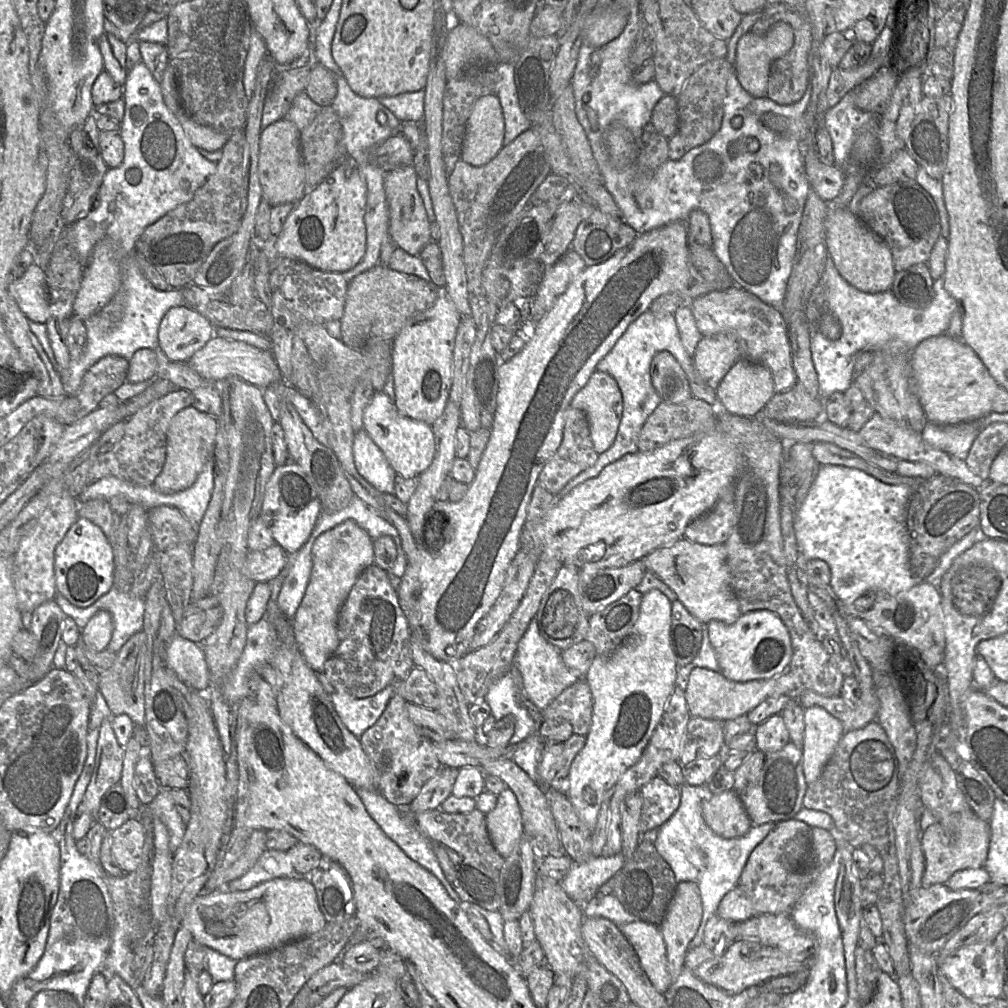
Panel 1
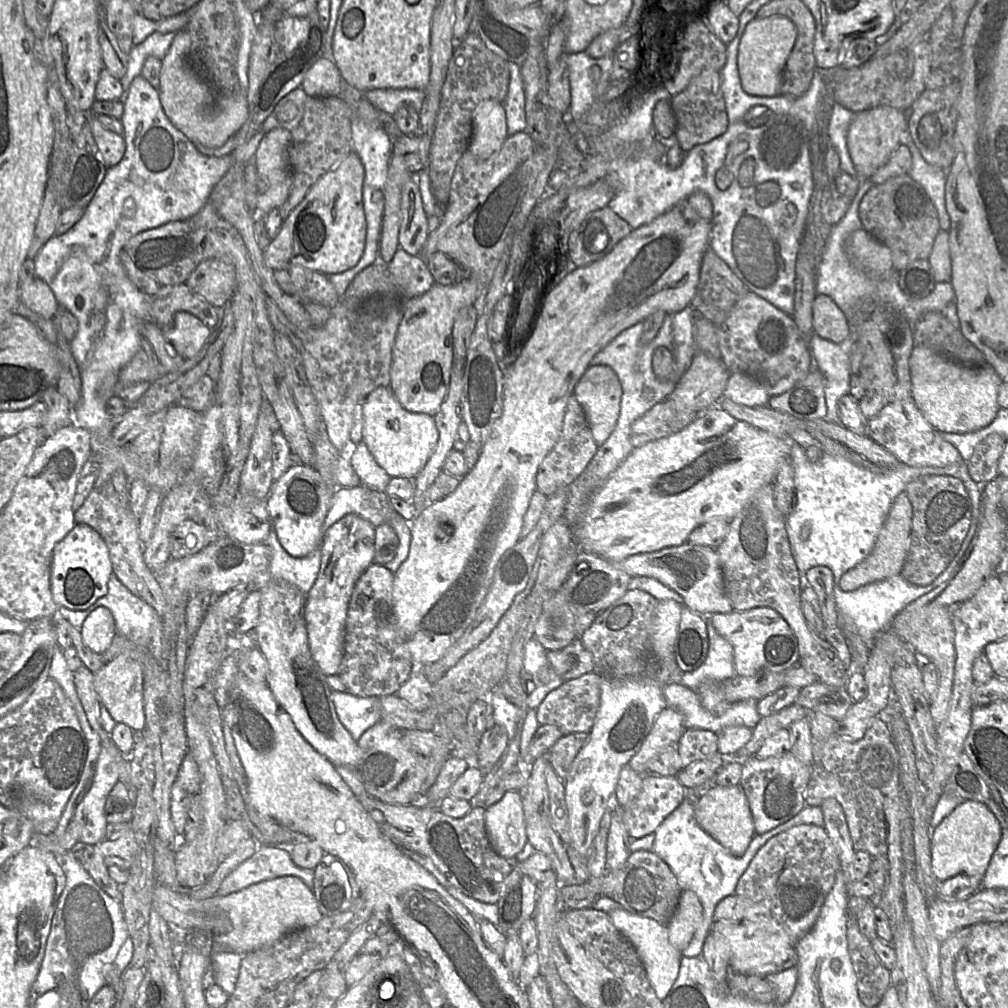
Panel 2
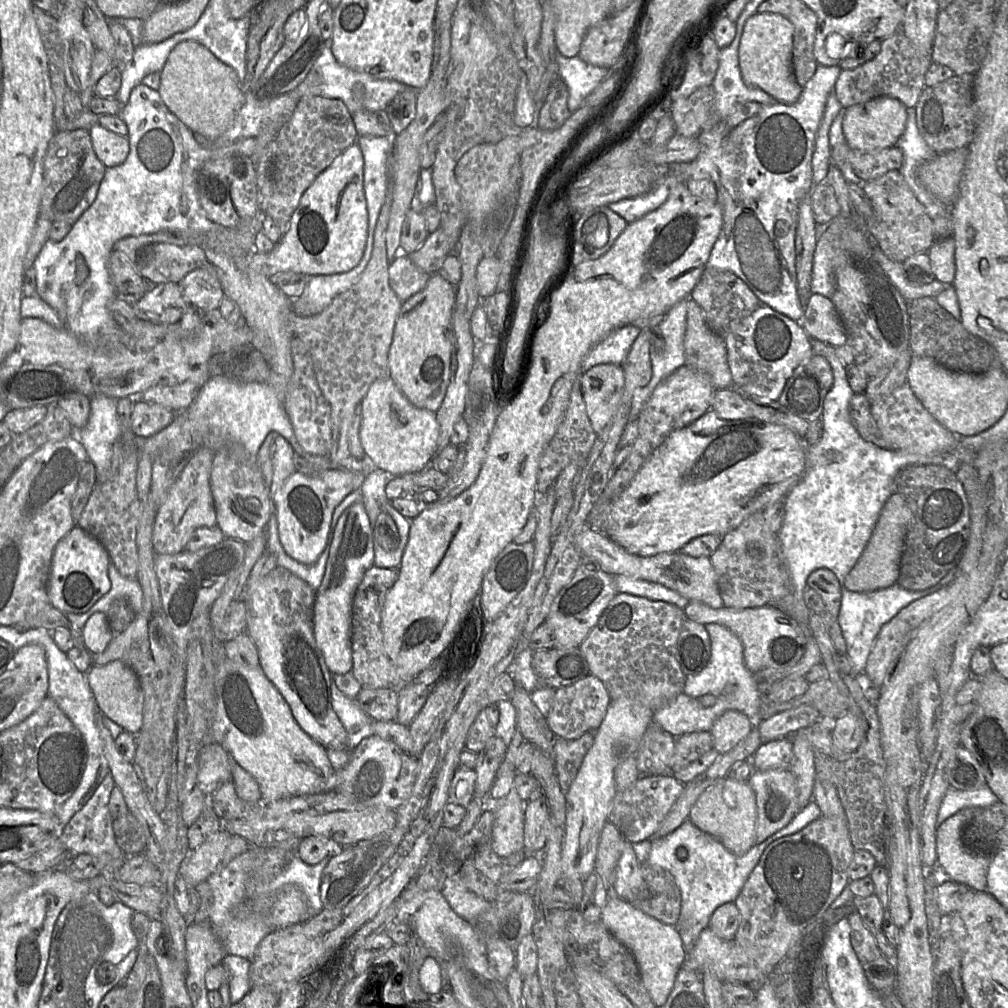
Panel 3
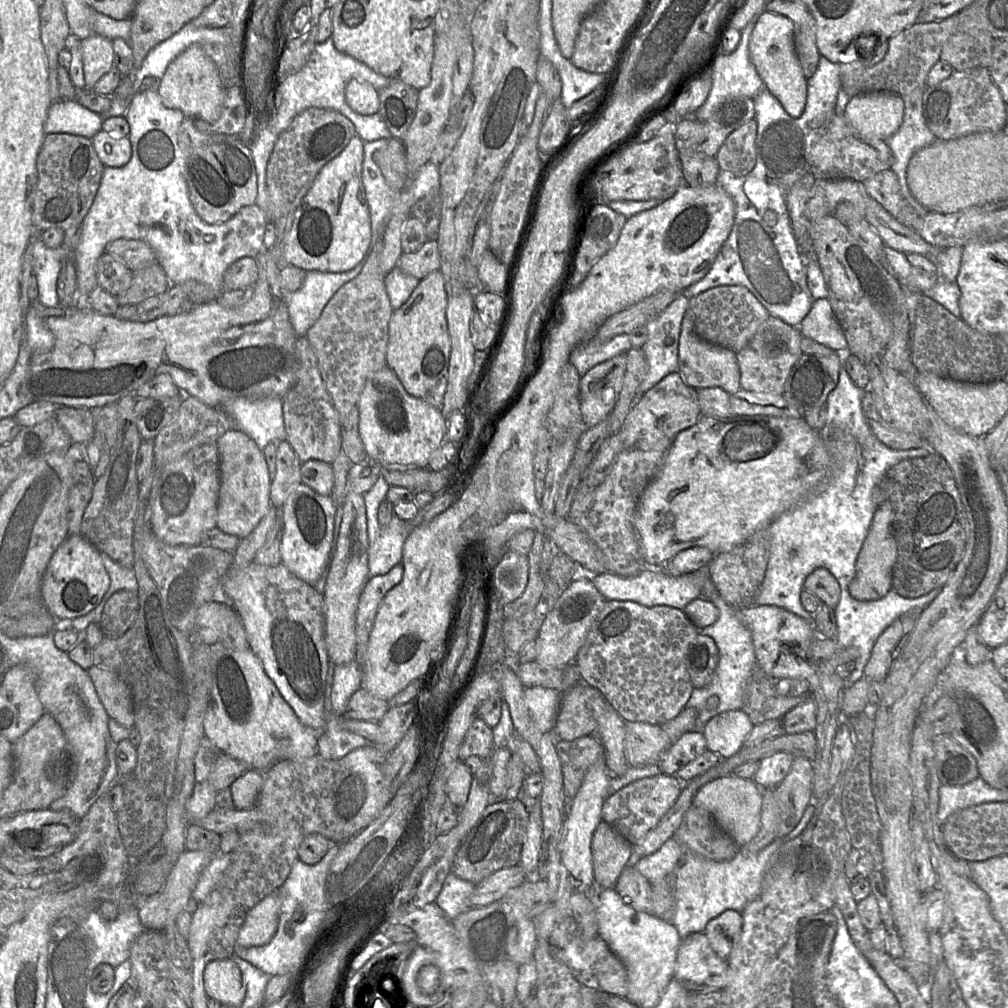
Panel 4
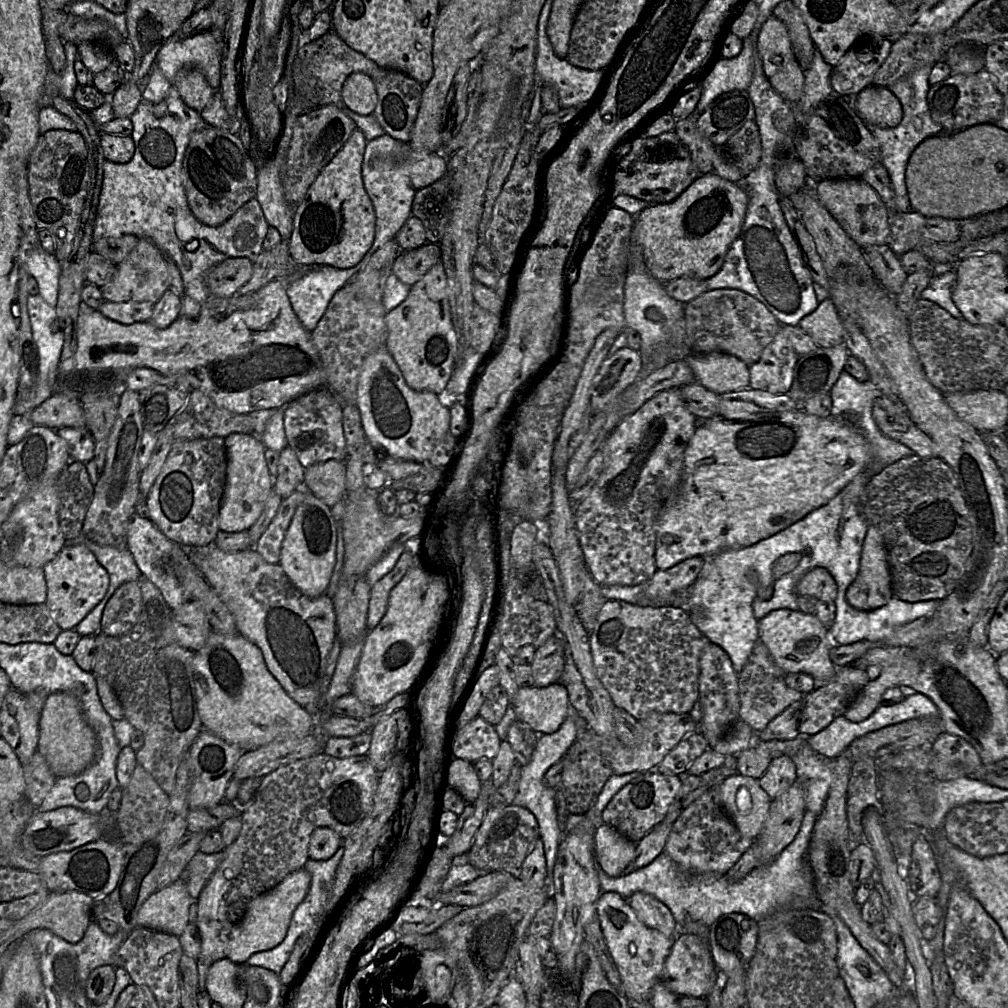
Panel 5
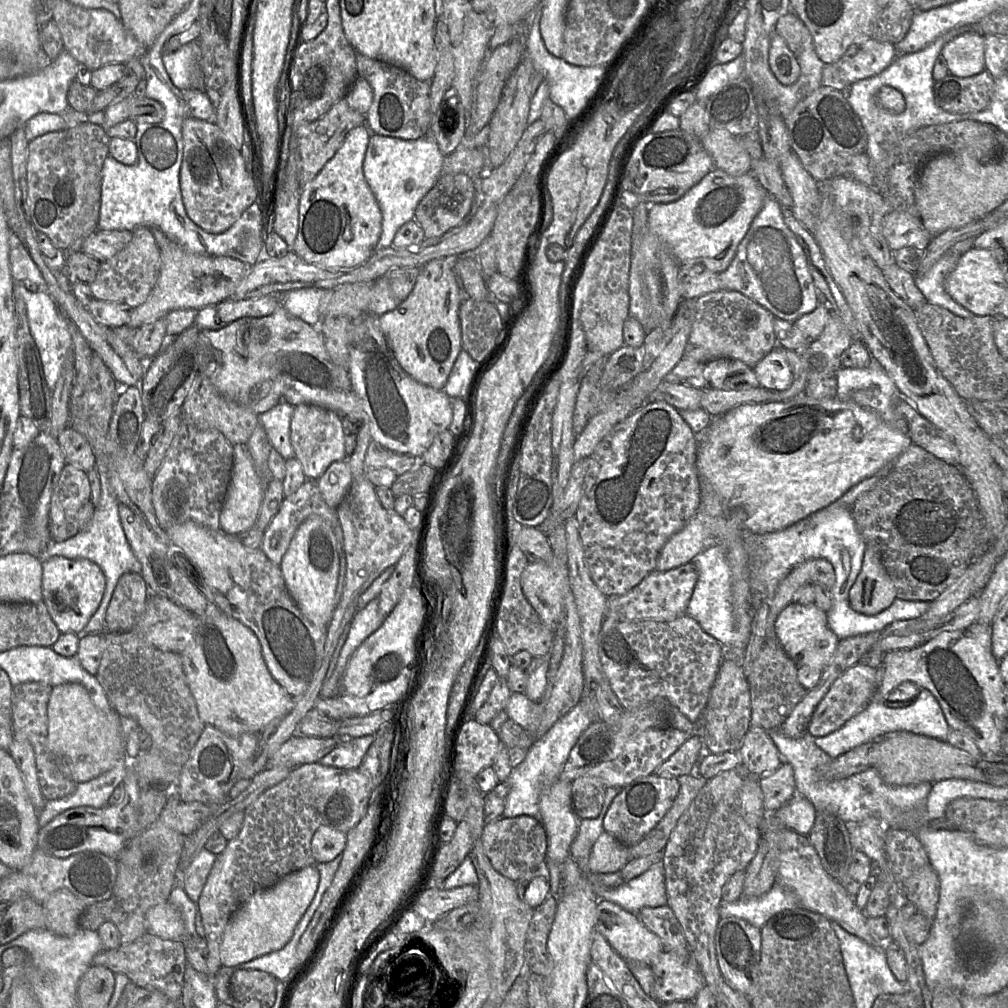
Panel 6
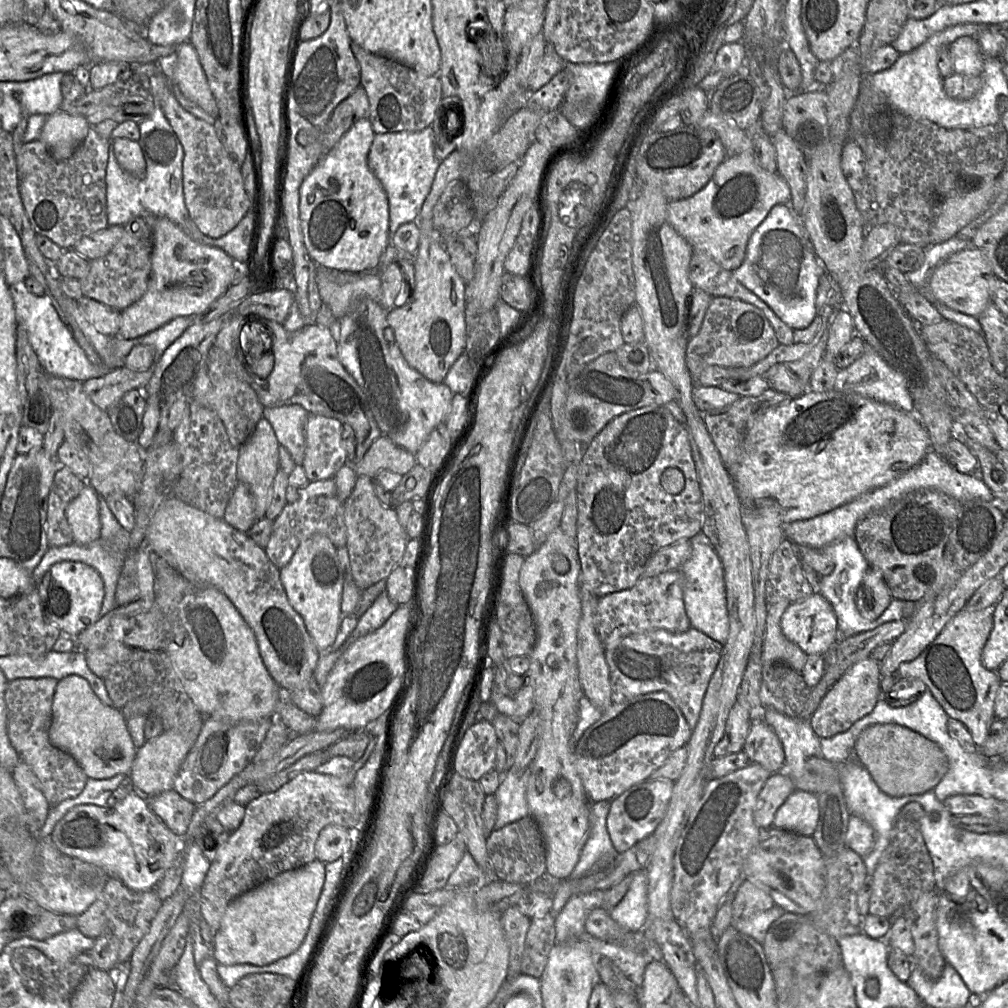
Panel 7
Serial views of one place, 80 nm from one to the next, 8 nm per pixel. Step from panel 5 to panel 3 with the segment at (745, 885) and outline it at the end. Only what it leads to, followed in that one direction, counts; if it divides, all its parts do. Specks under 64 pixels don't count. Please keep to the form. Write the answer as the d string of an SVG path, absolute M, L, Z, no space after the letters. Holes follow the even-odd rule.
M811 800L806 807L797 813L787 826L775 832L763 842L755 844L742 856L737 856L727 850L718 840L696 827L690 819L685 820L681 826L667 836L653 839L652 848L650 849L649 856L645 862L651 866L658 866L669 871L676 880L681 892L681 911L675 927L679 932L685 951L689 952L694 947L701 932L708 928L710 918L719 906L725 903L735 902L748 877L758 864L763 852L770 844L779 838L802 830L821 816L822 813L820 808ZM680 847L687 850L687 858L685 860L679 860L677 857L676 852Z

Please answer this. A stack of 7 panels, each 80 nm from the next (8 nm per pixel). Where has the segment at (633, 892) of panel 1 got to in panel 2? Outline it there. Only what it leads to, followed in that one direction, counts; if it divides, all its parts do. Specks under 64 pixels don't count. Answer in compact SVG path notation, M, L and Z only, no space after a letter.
M653 851L631 852L622 868L607 871L603 876L592 878L582 885L558 887L561 906L565 909L589 908L602 896L607 896L628 912L651 918L667 925L674 915L682 889L670 867Z

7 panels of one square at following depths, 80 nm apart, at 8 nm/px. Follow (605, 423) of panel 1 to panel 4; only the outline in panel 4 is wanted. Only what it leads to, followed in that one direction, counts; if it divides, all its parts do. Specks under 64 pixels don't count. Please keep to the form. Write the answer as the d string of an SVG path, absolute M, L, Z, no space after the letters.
M626 354L597 364L580 380L581 412L588 427L607 419L614 409L626 372Z

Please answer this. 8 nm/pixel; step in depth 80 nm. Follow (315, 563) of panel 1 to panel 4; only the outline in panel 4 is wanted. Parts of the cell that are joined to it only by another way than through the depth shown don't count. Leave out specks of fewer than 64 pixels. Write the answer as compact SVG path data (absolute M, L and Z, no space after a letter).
M347 491L336 551L323 591L324 641L329 661L335 666L355 660L356 611L360 595L369 577L369 540L363 494Z

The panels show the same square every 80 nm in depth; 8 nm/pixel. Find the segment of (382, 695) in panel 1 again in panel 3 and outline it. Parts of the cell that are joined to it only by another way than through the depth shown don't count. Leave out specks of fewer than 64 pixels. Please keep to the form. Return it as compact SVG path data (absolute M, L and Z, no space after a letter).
M330 680L330 691L333 709L347 732L347 751L354 750L366 737L373 735L370 718L359 705L357 699L345 696Z

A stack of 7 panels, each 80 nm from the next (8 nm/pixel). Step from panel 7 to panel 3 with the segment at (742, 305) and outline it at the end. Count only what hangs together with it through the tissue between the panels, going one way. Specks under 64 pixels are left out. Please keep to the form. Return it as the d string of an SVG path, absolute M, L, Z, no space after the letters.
M706 267L690 298L702 309L707 326L722 338L732 326L750 316L762 304L750 288L735 274Z

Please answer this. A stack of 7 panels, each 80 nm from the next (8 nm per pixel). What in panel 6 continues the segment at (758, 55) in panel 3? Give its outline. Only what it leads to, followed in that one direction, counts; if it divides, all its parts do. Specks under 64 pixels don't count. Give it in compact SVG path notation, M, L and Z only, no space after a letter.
M776 31L771 36L769 65L775 77L785 86L793 85L800 77L801 67L796 55Z

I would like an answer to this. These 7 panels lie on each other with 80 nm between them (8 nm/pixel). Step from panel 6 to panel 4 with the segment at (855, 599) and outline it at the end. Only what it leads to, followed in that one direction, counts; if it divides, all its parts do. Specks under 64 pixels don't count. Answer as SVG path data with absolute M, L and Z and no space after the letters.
M889 501L876 510L868 534L856 560L856 574L849 583L850 595L859 601L874 601L883 598L892 589L892 570L897 559L897 544L893 534L895 511Z

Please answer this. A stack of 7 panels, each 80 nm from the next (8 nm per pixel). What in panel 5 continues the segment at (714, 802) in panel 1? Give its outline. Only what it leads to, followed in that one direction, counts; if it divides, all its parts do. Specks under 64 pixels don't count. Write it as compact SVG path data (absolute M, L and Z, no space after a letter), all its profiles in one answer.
M735 773L712 790L715 802L723 808L739 832L744 837L757 839L771 802L758 779Z

